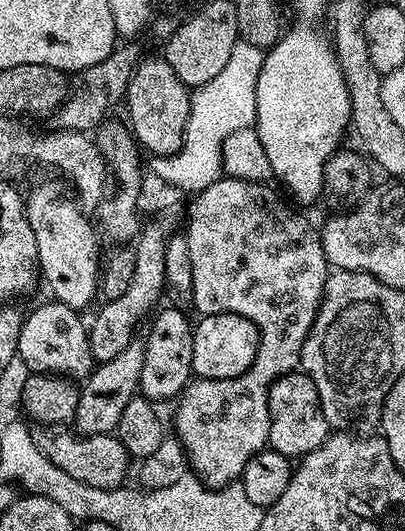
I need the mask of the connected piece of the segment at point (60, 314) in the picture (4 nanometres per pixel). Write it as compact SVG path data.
M48 299L45 305L29 312L18 335L16 352L19 360L32 373L54 373L69 379L83 379L92 372L94 362L92 348L88 342L88 329L80 322L81 314L69 305L55 299Z

